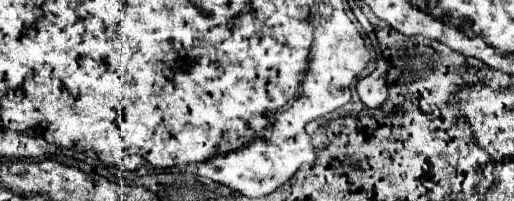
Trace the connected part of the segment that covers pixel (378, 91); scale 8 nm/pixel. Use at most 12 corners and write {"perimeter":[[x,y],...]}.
{"perimeter":[[378,59],[374,73],[356,85],[362,103],[382,107],[388,97],[388,63]]}

